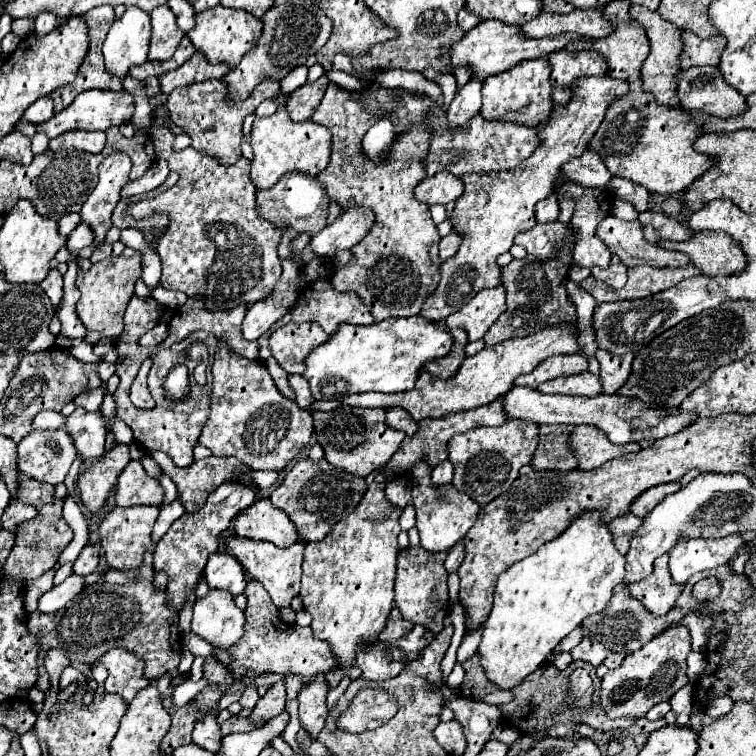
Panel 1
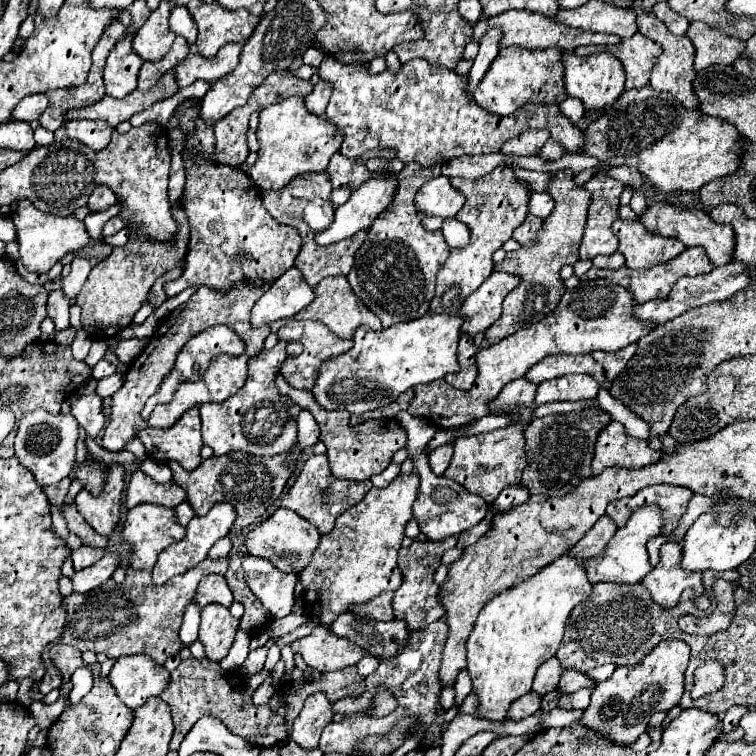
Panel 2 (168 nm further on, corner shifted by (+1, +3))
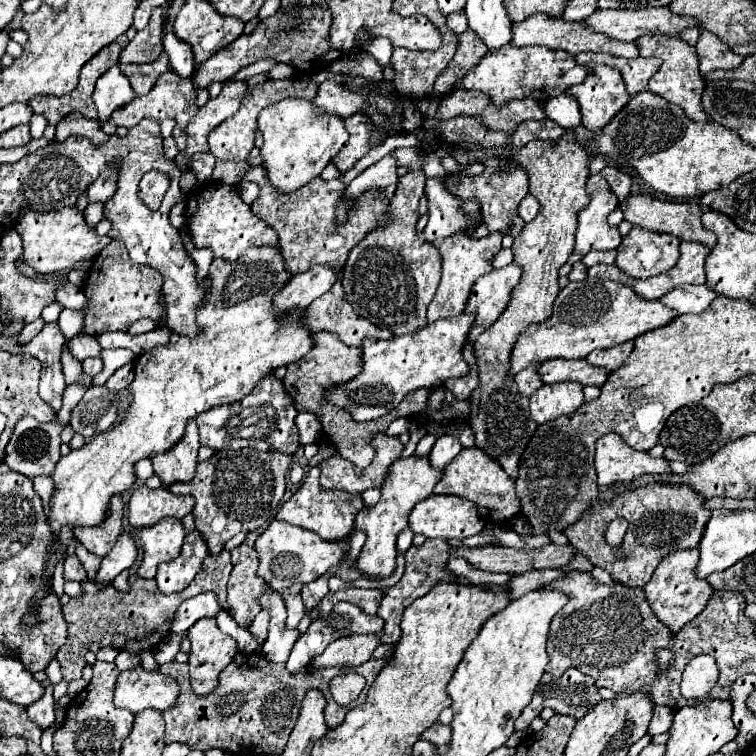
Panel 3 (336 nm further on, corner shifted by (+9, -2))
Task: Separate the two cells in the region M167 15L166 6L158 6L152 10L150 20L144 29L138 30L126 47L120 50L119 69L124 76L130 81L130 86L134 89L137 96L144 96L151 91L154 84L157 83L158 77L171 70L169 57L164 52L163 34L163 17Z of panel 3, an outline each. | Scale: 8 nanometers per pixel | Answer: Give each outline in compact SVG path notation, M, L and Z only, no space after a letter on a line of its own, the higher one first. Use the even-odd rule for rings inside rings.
M158 6L152 10L150 20L144 29L138 30L126 47L120 50L119 63L144 64L158 59L164 52L163 17L167 15L166 6Z
M162 52L158 59L144 64L118 64L120 71L130 81L130 86L137 96L144 96L151 91L158 77L171 70L169 57Z

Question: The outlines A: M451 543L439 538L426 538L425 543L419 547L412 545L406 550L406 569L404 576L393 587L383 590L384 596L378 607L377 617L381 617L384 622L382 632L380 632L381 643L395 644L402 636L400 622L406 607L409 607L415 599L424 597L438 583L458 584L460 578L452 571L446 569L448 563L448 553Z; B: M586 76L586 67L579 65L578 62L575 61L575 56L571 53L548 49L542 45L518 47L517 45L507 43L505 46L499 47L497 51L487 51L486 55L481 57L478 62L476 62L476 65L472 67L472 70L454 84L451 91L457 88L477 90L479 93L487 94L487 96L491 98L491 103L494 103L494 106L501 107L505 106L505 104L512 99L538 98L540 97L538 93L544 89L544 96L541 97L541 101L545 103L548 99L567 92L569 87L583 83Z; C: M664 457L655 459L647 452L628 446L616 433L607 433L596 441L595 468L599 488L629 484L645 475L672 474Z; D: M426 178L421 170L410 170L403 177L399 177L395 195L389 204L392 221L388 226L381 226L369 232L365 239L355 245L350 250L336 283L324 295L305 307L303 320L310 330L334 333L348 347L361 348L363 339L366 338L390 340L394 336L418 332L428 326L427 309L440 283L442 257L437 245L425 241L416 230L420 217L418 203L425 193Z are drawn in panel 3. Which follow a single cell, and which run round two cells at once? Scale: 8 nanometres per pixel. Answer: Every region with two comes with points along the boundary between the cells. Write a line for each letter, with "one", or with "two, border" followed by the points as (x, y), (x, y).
A: one
B: one
C: one
D: two, border (340, 277), (342, 290), (349, 304), (363, 318), (394, 335)

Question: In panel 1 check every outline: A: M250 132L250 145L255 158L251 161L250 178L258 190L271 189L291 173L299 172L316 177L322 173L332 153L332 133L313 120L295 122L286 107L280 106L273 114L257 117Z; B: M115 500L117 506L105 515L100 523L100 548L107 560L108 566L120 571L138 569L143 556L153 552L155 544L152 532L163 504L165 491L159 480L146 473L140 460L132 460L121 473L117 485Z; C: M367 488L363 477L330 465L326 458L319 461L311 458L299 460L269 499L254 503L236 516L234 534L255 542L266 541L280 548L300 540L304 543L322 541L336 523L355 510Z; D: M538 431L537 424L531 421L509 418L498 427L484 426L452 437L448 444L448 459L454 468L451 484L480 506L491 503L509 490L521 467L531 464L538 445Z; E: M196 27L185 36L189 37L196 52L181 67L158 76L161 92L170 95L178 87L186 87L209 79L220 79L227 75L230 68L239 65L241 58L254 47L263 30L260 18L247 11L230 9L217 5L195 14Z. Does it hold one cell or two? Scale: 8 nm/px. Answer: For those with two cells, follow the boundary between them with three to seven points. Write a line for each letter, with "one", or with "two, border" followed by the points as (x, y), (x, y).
A: one
B: two, border (117, 506), (150, 504), (159, 507)
C: two, border (267, 500), (286, 514), (294, 524), (300, 539)
D: one
E: two, border (196, 52), (199, 51), (211, 63), (225, 62), (230, 67)

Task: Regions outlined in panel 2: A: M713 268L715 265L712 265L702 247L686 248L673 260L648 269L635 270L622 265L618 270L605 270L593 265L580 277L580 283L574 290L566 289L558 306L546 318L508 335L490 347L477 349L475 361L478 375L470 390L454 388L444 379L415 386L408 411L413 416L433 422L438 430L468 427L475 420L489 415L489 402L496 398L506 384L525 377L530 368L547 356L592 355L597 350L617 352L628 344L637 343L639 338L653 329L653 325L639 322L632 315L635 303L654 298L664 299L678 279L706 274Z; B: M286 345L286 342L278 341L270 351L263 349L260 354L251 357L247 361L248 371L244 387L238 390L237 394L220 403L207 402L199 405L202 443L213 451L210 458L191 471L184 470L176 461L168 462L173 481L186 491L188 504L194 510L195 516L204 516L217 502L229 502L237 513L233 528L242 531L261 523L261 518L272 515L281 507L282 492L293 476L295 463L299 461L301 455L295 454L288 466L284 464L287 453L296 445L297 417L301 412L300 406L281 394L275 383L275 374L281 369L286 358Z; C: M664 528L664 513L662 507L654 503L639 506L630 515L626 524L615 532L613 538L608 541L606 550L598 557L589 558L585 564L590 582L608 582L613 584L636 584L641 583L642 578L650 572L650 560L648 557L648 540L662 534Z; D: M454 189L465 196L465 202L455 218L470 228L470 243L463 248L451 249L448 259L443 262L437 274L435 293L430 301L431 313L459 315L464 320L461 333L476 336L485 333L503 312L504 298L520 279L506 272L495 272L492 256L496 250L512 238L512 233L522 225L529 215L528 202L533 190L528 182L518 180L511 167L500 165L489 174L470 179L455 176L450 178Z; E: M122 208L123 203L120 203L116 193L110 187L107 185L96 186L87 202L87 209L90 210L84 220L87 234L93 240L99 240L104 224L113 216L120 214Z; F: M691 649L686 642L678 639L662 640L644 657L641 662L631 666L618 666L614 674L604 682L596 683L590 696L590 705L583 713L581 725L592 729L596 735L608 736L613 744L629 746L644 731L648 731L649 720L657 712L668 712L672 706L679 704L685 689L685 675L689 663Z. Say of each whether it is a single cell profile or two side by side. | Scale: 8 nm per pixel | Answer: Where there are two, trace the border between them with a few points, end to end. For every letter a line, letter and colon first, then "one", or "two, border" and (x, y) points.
A: two, border (583, 276), (590, 279), (601, 277), (617, 283), (629, 292), (635, 302)
B: two, border (286, 453), (263, 456), (243, 451), (232, 451), (221, 455), (213, 455)
C: one
D: two, border (493, 271), (461, 304), (458, 313)
E: two, border (118, 202), (102, 211), (90, 212)
F: one

